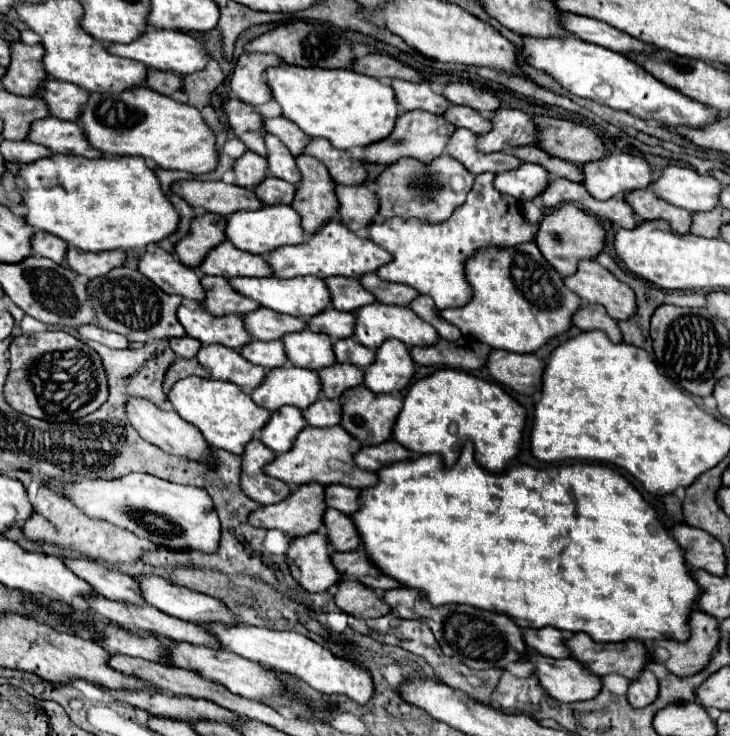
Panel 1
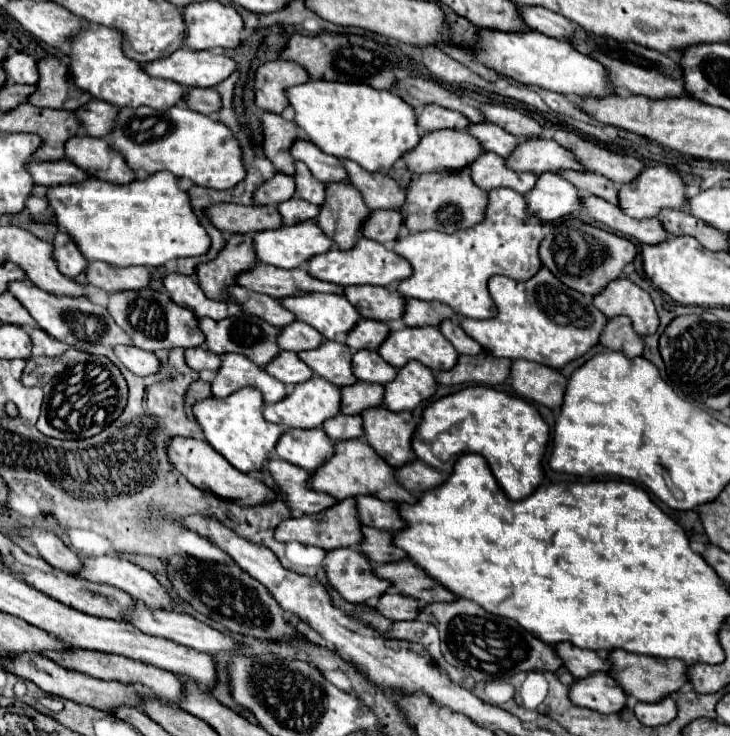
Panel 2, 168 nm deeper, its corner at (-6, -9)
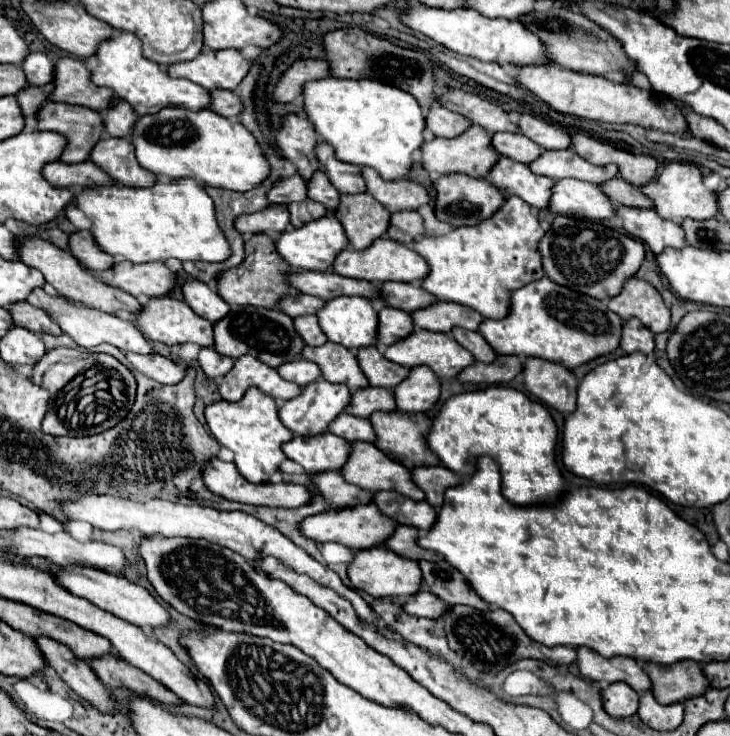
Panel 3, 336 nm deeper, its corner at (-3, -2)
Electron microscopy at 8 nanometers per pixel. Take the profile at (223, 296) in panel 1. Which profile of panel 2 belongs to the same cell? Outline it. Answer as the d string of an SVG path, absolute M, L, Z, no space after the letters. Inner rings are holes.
M232 287L232 297L234 297L236 305L240 305L244 311L250 311L264 321L270 321L276 327L290 325L296 319L292 311L284 309L278 303L278 299L272 299L268 295L260 295L260 293L248 291L244 287Z

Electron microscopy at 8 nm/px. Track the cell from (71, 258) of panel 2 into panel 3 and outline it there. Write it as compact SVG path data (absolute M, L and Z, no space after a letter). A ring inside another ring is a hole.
M77 230L69 234L69 252L89 270L107 270L115 262L95 244L89 230Z

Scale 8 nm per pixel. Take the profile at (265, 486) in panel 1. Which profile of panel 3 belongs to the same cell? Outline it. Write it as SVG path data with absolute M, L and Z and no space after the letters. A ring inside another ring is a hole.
M321 472L321 474L309 474L311 484L317 488L321 498L325 502L337 506L337 508L347 508L347 506L357 506L363 502L371 502L373 494L365 492L353 484L347 484L341 474L337 472Z

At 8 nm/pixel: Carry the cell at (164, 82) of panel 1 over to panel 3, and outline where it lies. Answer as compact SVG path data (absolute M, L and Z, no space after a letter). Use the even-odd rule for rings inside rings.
M211 90L211 102L209 102L209 108L221 116L227 116L227 118L235 118L241 110L243 110L243 104L239 100L239 96L231 90Z

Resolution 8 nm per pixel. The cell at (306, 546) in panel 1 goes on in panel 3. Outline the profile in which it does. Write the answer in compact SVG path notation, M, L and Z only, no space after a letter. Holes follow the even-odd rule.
M367 548L367 550L357 550L353 560L347 564L347 576L351 580L351 584L361 590L367 592L375 598L383 598L383 596L411 596L415 592L419 592L421 588L421 570L419 564L415 560L407 560L397 556L395 552L387 550L387 548Z

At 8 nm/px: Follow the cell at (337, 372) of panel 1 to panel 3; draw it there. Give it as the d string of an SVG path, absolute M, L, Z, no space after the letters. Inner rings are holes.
M367 386L351 394L351 402L345 410L353 416L369 418L369 414L373 414L375 410L381 410L381 412L395 410L395 398L393 398L393 392L387 388Z

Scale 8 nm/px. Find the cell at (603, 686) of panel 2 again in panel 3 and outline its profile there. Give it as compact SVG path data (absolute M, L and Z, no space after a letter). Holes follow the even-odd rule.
M613 682L607 688L601 690L601 700L605 706L605 712L617 718L625 718L637 712L637 692L629 688L625 682Z

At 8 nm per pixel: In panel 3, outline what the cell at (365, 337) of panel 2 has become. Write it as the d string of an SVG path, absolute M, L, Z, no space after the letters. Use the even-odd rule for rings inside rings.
M383 306L379 310L379 326L377 326L377 344L391 346L393 342L405 338L413 332L413 320L407 312Z

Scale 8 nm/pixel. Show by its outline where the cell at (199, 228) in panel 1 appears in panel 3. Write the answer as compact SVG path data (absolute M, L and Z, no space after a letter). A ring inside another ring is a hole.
M265 232L253 234L245 242L245 260L239 266L229 268L229 270L225 270L225 272L221 272L217 276L217 294L227 304L231 304L231 306L263 306L263 308L273 308L281 296L285 296L285 294L299 294L297 290L287 286L287 282L283 280L283 274L287 270L291 270L291 268L275 252L273 238L269 234L265 234Z

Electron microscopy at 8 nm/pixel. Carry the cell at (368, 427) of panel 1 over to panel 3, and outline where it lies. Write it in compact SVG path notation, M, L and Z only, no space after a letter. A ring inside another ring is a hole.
M373 412L371 414L371 424L375 430L375 446L389 454L395 462L401 462L405 468L417 468L417 466L435 466L439 464L437 456L427 448L427 434L431 430L431 418L423 412Z

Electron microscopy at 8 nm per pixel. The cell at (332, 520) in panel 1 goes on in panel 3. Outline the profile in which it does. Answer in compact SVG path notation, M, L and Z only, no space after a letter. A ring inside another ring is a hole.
M397 526L395 528L395 534L391 534L383 546L393 550L395 554L407 558L407 560L441 560L439 554L431 552L431 550L425 550L425 548L419 548L415 544L415 538L417 538L417 530L413 526Z

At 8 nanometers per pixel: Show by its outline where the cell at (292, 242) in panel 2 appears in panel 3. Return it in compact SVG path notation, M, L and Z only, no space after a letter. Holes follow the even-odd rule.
M327 214L323 218L303 224L301 228L283 230L281 236L275 240L275 250L295 270L331 270L333 258L343 248L347 248L347 244L349 242L347 242L341 222L333 214Z

